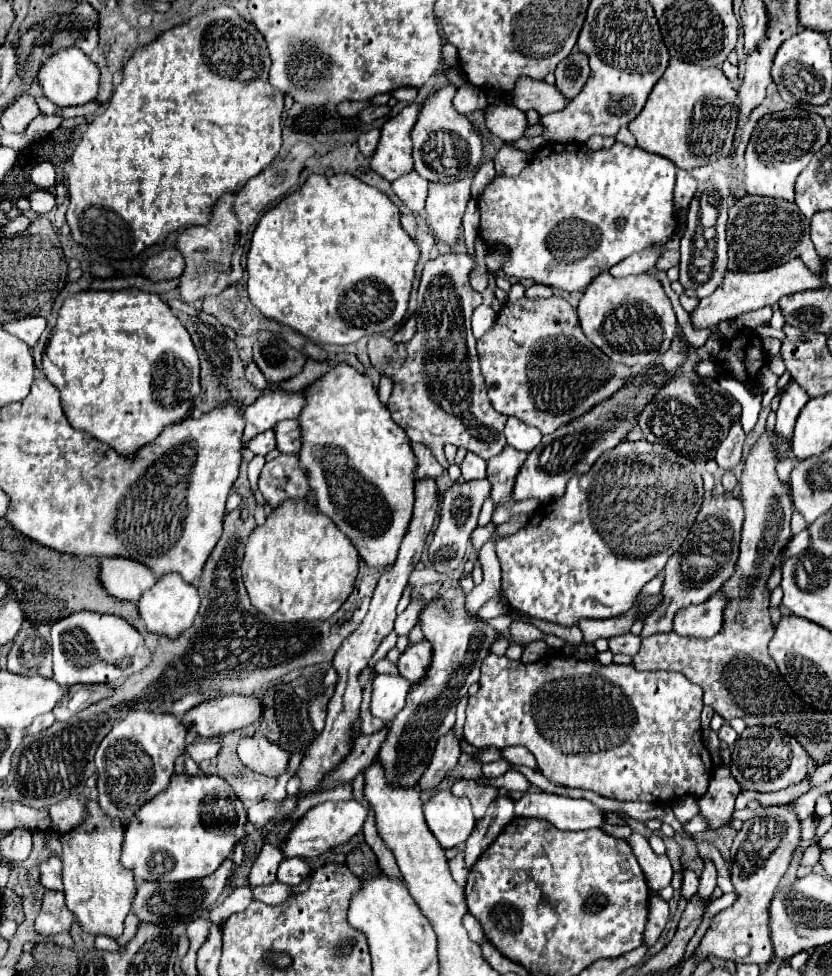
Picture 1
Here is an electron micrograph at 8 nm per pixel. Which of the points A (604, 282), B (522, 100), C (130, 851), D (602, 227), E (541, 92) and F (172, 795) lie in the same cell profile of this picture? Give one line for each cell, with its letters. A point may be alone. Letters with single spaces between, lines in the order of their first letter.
A
B E
C F
D

